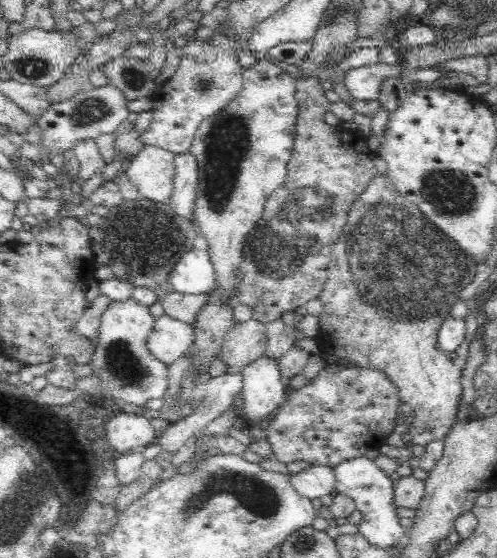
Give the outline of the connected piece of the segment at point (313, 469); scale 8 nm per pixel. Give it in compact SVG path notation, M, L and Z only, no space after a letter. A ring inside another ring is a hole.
M314 465L290 476L290 484L299 495L314 500L330 495L336 485L336 472L332 467Z

